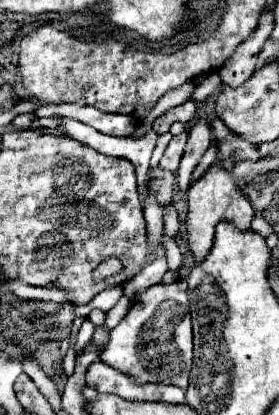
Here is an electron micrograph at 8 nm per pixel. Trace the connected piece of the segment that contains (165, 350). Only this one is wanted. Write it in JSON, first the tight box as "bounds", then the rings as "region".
{"bounds":[100,282,192,388],"region":[[[174,282],[172,288],[164,284],[156,284],[144,290],[138,296],[142,300],[136,300],[128,316],[110,332],[108,344],[100,354],[100,360],[120,372],[126,372],[128,376],[134,376],[138,384],[172,384],[172,386],[186,388],[190,366],[192,366],[192,320],[190,320],[190,302],[186,290],[188,286],[182,282]]]}

